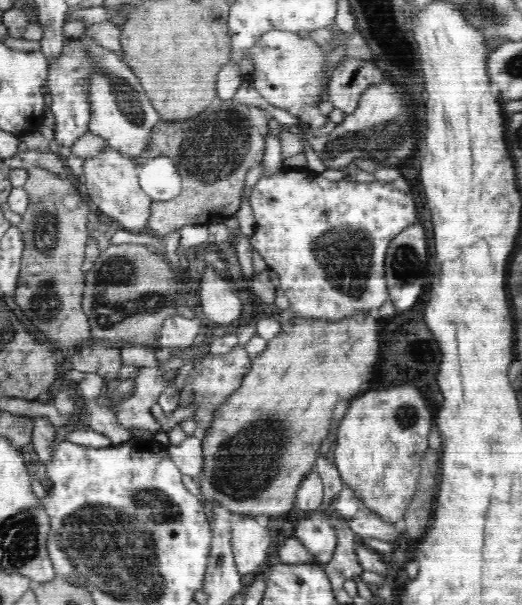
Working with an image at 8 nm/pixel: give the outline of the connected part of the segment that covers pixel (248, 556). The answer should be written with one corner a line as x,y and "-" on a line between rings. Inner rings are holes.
241,518
239,524
232,527
232,551
234,554
235,564
239,574
246,575
259,571
259,564
267,565
267,550
271,546
271,534
267,528
259,526
257,518

